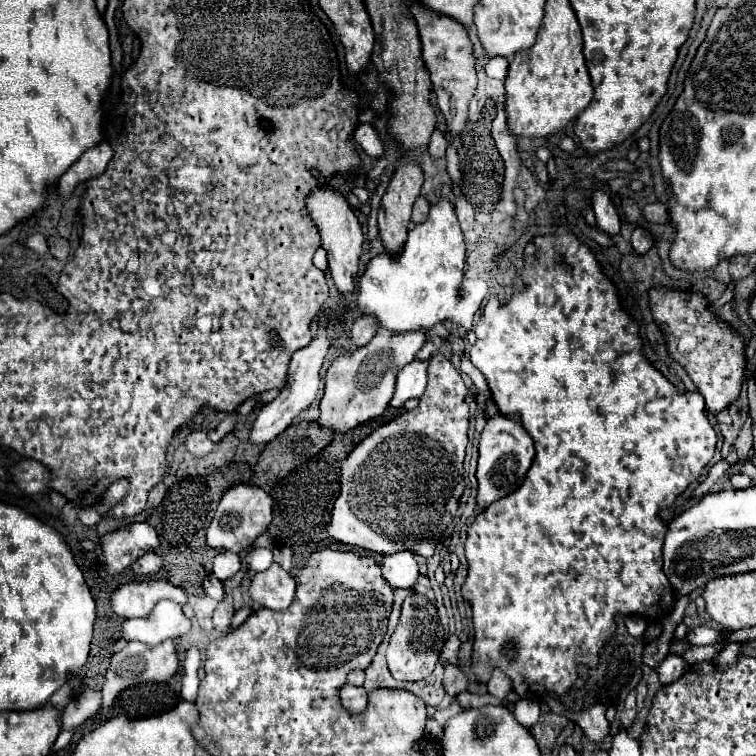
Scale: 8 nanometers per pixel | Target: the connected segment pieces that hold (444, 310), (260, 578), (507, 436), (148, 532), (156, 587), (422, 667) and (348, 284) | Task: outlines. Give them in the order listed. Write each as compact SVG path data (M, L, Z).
M439 198L431 204L431 212L423 224L417 224L409 230L409 238L405 242L403 252L397 258L389 258L389 254L379 254L369 260L365 274L359 278L359 298L357 304L363 314L373 314L379 320L379 326L385 330L429 330L439 322L451 322L455 326L463 326L471 330L475 312L488 293L489 287L482 279L465 278L465 242L463 232L455 214L455 206L447 198Z
M277 562L267 570L257 572L251 580L249 592L255 606L265 606L271 610L285 610L295 598L295 578L285 572Z
M503 414L491 416L487 420L483 432L481 432L481 438L479 438L479 466L477 466L479 492L477 492L477 506L483 510L491 502L495 502L499 498L505 498L507 494L515 492L521 486L527 470L531 468L533 456L535 456L533 440L531 440L527 430L519 422L503 416Z
M135 522L123 530L109 532L101 538L103 548L103 568L111 576L129 568L139 556L159 548L157 532L145 524Z
M165 580L127 582L113 594L113 610L121 618L143 618L151 612L159 598L173 598L179 604L187 604L189 598L181 588L171 586Z
M413 592L409 598L405 598L399 624L397 624L395 632L391 634L389 648L387 648L387 666L395 680L419 682L419 680L425 680L433 672L435 664L439 662L441 648L445 644L443 628L439 628L437 622L439 622L437 612L427 598L423 598L417 592Z
M315 190L309 198L307 198L307 210L311 214L311 218L315 220L321 240L323 240L323 248L329 254L329 272L331 278L337 286L337 292L345 298L349 298L355 290L355 278L359 274L359 256L363 250L363 232L361 226L351 210L351 206L347 204L347 200L335 192L335 190Z

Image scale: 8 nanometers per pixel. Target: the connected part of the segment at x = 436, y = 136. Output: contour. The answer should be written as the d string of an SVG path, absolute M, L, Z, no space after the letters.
M433 130L431 142L429 142L431 158L443 158L445 156L445 148L447 148L447 140L445 140L443 132L441 130Z

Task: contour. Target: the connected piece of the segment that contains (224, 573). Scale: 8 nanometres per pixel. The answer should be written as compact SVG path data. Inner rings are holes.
M223 552L219 556L213 558L213 574L225 582L227 578L231 578L233 574L237 574L241 570L241 560L235 552Z

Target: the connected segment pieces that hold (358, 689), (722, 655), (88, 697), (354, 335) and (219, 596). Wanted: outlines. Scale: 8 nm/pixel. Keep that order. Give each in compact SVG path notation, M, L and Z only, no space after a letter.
M349 682L341 686L341 704L351 714L361 714L367 708L367 692L363 686L351 686Z
M729 643L713 660L723 666L734 664L741 654L741 643Z
M95 690L83 692L73 702L69 702L67 708L63 710L63 730L73 730L73 728L81 726L87 718L91 718L95 712L99 712L99 708L101 708L99 692L95 692Z
M359 316L355 322L353 322L353 328L351 328L351 340L357 344L357 346L365 346L373 336L375 336L377 328L375 328L375 318L367 318L367 316Z
M207 576L205 578L205 582L203 582L204 591L211 596L211 598L215 598L215 600L223 600L223 596L225 596L225 590L223 590L223 584L215 578L215 576Z

